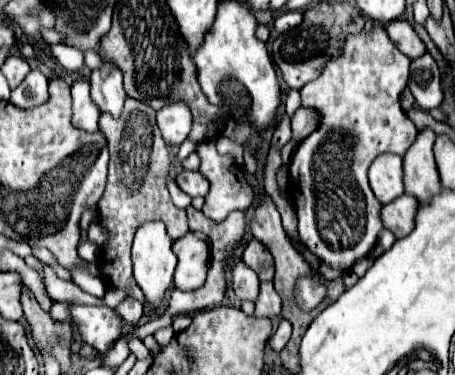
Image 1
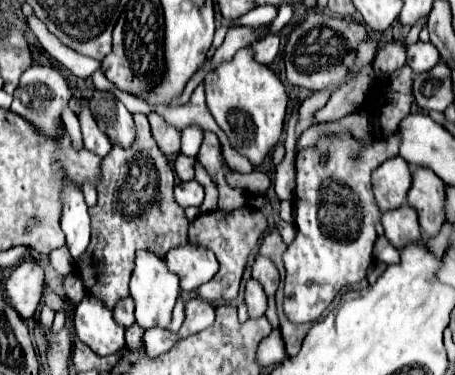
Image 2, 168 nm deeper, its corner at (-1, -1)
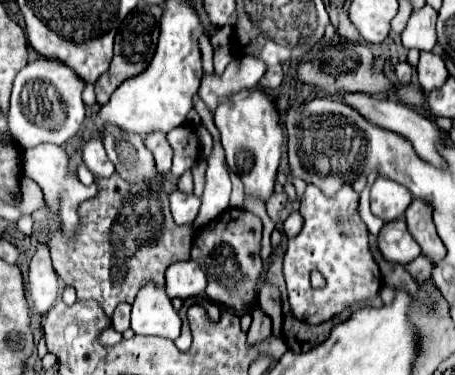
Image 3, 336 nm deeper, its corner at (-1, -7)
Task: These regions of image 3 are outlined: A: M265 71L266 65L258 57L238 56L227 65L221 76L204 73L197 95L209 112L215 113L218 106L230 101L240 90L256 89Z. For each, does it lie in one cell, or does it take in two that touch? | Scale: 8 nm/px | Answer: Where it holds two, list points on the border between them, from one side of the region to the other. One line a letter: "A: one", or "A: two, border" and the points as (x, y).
A: one

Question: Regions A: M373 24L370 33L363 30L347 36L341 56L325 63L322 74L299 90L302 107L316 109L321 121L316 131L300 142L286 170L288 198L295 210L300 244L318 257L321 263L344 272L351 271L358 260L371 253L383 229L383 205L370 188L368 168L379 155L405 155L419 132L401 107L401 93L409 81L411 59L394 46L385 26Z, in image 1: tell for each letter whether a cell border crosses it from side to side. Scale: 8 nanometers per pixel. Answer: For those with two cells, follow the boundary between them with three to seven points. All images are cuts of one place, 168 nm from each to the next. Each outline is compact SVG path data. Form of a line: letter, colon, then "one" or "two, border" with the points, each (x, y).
A: one

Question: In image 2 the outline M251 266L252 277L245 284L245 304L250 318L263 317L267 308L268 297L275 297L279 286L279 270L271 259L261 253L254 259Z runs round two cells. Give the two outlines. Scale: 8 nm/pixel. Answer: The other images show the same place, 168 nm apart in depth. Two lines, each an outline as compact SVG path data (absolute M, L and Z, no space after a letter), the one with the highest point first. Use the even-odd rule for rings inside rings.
M261 253L257 255L254 261L253 266L251 266L253 279L258 281L260 286L263 286L267 297L275 297L280 283L279 270L277 270L271 259L263 257Z
M251 277L245 284L244 295L244 302L249 311L248 315L250 318L263 317L268 303L268 297L265 295L263 286L260 286L260 283Z

